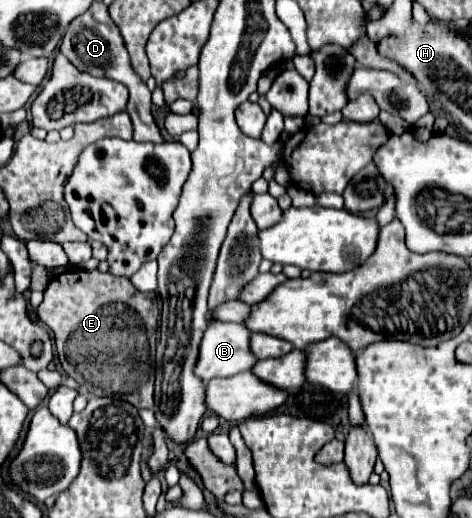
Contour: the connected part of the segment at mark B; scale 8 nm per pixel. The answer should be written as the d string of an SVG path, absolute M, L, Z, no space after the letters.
M219 321L209 323L199 345L199 357L193 373L207 383L213 377L231 377L241 371L249 371L257 363L257 359L249 351L249 335L251 331L247 331L247 327L239 323L219 323Z

